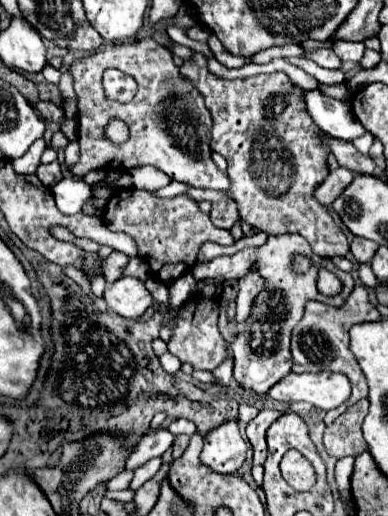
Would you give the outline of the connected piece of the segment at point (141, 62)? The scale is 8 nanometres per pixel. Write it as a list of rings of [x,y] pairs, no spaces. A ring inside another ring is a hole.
[[[152,37],[142,39],[140,43],[122,43],[122,45],[108,45],[102,51],[94,51],[90,55],[84,55],[74,61],[72,65],[74,75],[74,91],[78,97],[78,143],[80,143],[80,161],[72,167],[72,173],[78,177],[84,177],[92,169],[120,169],[128,171],[134,167],[152,165],[166,175],[170,175],[176,181],[190,183],[194,187],[202,189],[228,189],[230,181],[228,175],[222,173],[216,163],[212,161],[212,149],[210,149],[210,125],[212,117],[210,111],[204,105],[204,97],[194,89],[194,83],[190,83],[186,77],[180,75],[178,67],[172,61],[172,53],[164,47],[160,47]],[[108,67],[118,67],[120,71],[132,75],[138,83],[138,93],[130,103],[118,103],[106,99],[102,93],[102,73]],[[110,117],[120,117],[130,127],[130,139],[124,145],[112,145],[104,137],[104,127]]]

